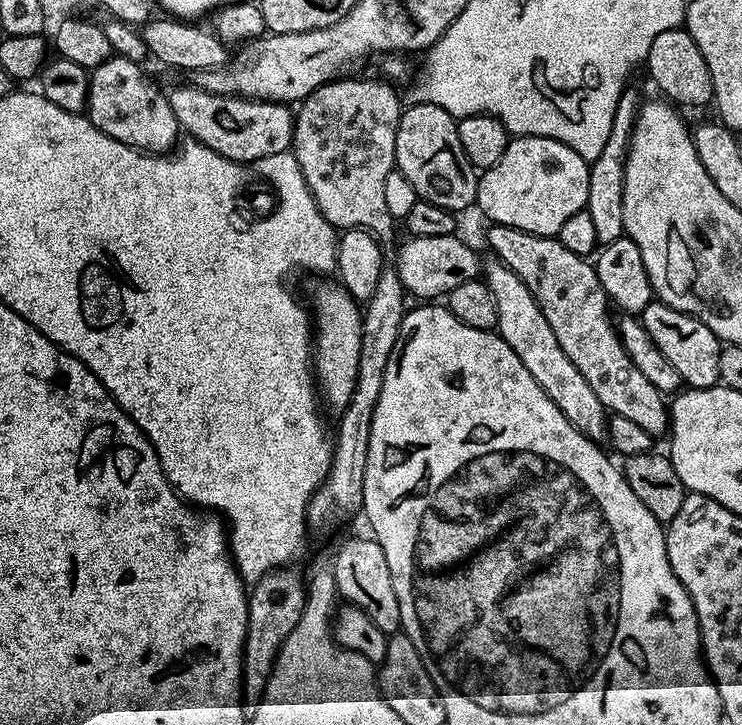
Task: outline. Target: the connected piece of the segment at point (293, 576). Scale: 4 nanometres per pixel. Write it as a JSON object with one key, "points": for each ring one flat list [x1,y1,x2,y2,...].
{"points":[[295,568,277,569,269,572,253,585,249,593,247,612,247,638,244,639,243,674,241,693,245,703,255,704,264,696,269,684,273,663,280,653,281,646,298,624,307,600,307,587,304,577]]}

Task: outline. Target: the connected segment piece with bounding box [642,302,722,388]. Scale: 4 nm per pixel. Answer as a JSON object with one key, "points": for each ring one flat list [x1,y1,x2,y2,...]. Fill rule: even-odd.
{"points":[[656,302,642,313,646,327,661,353,675,364,681,381,694,388,711,388,718,380,718,354,722,340,715,336,713,325,703,324,697,316,687,316,665,304],[648,320,652,321,648,321]]}

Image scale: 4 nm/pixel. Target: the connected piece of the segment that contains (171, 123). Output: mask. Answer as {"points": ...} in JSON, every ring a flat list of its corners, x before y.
{"points":[[115,54,106,62,102,62,102,66,91,69,88,77,86,115,95,128,100,128,110,138,114,138,126,146,138,148,142,152,167,154,177,147,182,136,182,129,178,118,174,118,174,110,170,110,170,102,165,89,160,89,142,69,144,68,139,63]]}

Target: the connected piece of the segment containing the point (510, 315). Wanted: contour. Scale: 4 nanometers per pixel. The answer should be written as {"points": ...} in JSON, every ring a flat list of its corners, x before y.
{"points":[[492,258,492,261,485,263,482,268,483,275,486,277,486,283,490,294,494,294,494,302,498,302,498,322,496,328,498,334,522,358,522,366,530,370,534,382,546,390,550,402,554,402,557,413,569,420,581,434,586,438,597,442,604,442,609,439,609,413,604,404,594,394,590,387,590,382,582,378,578,366,566,358,566,350,558,346,558,338,554,338,554,330,550,330,550,322,546,322,546,314,538,306,534,294,499,259]]}

